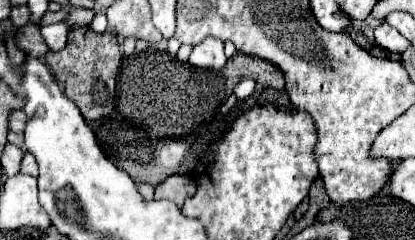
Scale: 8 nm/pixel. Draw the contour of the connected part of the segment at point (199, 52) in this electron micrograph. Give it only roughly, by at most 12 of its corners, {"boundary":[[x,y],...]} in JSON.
{"boundary":[[224,42],[196,44],[190,60],[196,68],[220,70],[226,64]]}

